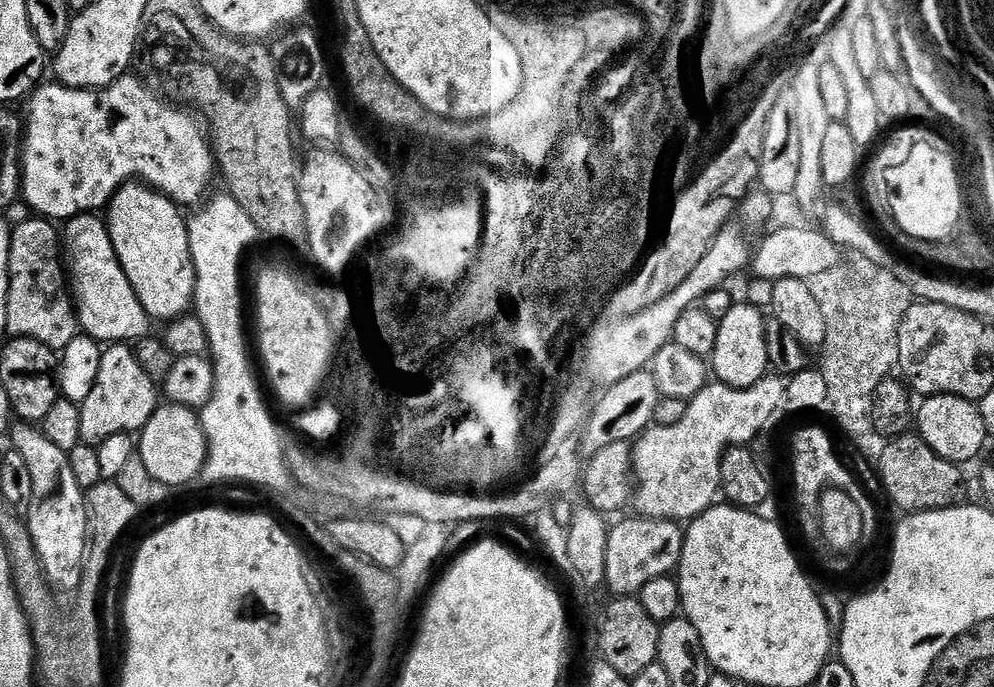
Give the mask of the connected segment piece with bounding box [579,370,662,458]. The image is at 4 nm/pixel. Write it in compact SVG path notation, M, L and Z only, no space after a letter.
M648 370L630 374L630 378L622 378L622 382L618 382L614 386L603 389L601 396L604 397L597 402L594 408L591 407L587 424L585 425L583 435L580 438L579 450L588 458L594 454L598 454L598 450L610 446L610 442L632 442L641 434L647 432L654 421L655 408L662 399L658 386L652 377L652 373Z

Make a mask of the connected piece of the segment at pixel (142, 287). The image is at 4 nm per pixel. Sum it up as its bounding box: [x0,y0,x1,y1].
[106,184,196,322]

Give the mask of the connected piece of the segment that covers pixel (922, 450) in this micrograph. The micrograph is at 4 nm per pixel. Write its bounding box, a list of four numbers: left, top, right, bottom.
[878,434,965,513]

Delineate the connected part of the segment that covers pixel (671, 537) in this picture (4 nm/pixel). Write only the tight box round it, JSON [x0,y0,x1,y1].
[604,514,685,597]

